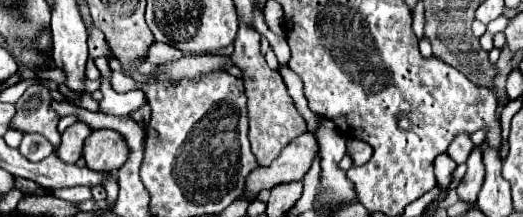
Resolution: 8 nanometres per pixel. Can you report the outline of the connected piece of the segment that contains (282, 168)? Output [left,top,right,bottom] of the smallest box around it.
[246,133,320,195]

